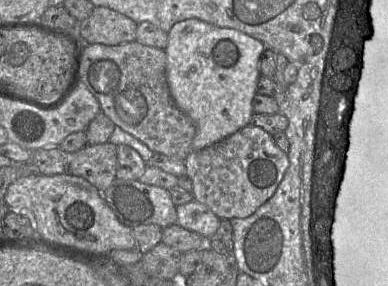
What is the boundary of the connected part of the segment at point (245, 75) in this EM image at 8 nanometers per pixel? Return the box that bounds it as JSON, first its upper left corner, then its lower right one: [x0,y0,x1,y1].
[166,18,266,150]

